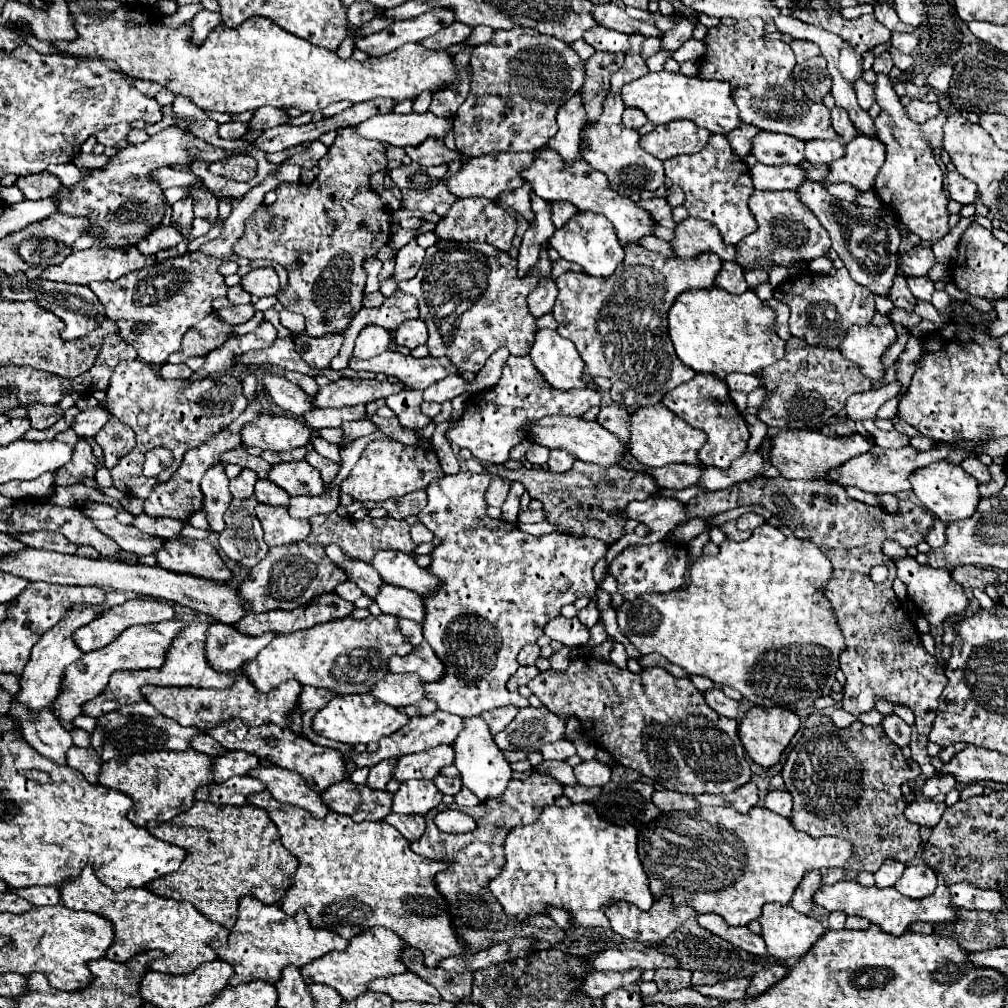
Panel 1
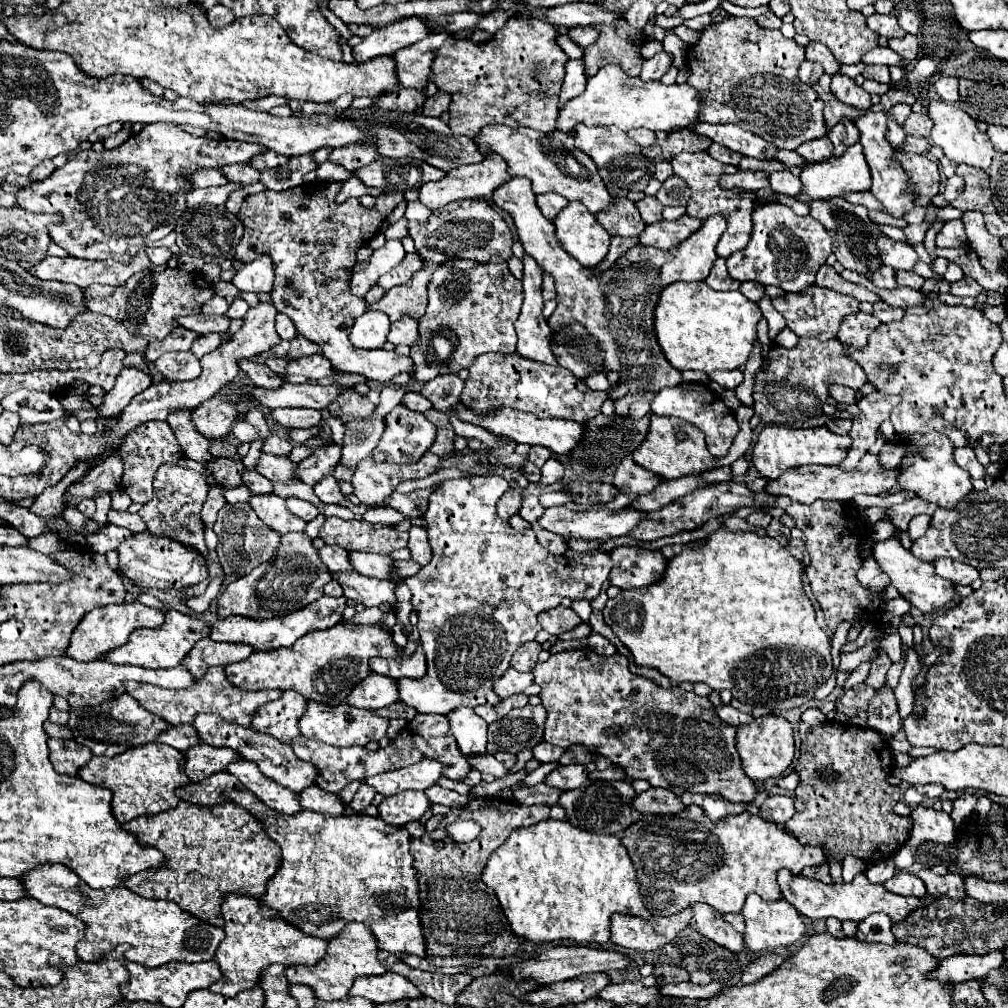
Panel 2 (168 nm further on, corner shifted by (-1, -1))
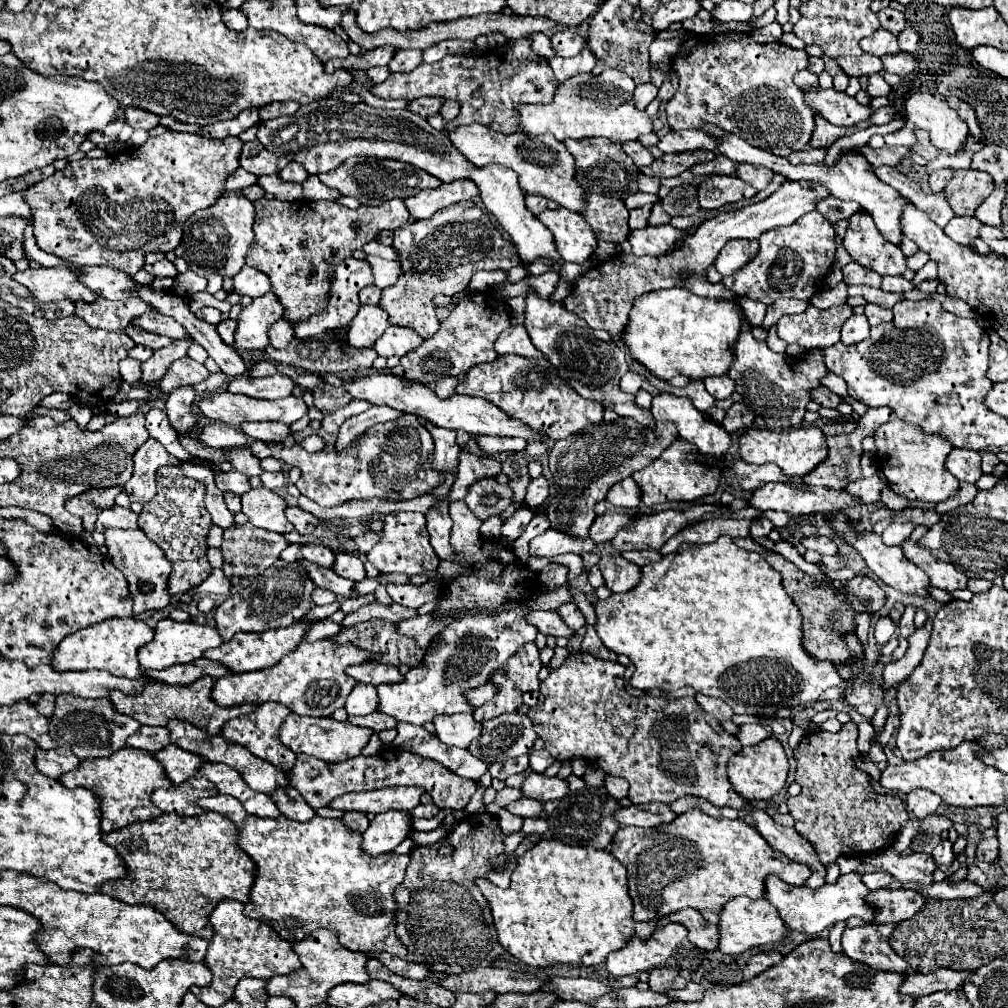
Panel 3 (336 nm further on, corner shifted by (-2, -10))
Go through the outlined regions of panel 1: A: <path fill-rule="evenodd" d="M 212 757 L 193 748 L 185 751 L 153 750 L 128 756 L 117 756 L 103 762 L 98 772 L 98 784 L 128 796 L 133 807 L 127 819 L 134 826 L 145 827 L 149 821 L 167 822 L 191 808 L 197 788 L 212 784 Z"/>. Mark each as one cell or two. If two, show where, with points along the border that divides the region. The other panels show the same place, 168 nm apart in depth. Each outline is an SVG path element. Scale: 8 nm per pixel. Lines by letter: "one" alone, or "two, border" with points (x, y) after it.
A: one

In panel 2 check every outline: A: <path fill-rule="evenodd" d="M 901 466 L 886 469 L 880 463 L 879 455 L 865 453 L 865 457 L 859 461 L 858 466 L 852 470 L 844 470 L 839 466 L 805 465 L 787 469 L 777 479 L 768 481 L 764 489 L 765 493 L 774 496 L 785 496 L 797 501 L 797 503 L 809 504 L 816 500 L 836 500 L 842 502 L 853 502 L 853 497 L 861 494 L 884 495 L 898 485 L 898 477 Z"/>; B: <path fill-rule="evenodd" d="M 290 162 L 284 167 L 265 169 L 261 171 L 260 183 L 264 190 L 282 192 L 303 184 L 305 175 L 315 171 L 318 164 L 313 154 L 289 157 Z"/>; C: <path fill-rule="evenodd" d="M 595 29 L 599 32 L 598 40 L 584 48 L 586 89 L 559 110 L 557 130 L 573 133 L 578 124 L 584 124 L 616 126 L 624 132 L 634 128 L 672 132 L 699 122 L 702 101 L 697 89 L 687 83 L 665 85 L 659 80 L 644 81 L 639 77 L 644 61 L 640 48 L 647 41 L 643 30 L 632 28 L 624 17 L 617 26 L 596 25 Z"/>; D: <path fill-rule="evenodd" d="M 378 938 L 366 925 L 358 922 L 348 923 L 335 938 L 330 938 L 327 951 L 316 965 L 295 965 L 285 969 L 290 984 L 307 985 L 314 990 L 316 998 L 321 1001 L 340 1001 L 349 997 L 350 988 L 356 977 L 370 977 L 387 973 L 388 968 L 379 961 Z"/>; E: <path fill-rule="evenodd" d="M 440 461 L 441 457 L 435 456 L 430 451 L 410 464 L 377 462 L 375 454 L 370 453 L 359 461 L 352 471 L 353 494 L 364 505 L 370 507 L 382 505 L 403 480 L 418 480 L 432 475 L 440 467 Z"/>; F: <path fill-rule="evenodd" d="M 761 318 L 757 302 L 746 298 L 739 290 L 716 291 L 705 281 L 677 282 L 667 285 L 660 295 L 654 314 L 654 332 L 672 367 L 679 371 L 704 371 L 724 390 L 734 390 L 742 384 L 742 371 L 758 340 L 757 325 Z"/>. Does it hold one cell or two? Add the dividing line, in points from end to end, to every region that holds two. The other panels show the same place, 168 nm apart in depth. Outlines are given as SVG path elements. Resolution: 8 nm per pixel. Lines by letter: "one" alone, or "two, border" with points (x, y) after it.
A: one
B: one
C: two, border (638, 75), (631, 74), (615, 64), (605, 64), (587, 78)
D: one
E: one
F: two, border (742, 370), (718, 369), (709, 374)

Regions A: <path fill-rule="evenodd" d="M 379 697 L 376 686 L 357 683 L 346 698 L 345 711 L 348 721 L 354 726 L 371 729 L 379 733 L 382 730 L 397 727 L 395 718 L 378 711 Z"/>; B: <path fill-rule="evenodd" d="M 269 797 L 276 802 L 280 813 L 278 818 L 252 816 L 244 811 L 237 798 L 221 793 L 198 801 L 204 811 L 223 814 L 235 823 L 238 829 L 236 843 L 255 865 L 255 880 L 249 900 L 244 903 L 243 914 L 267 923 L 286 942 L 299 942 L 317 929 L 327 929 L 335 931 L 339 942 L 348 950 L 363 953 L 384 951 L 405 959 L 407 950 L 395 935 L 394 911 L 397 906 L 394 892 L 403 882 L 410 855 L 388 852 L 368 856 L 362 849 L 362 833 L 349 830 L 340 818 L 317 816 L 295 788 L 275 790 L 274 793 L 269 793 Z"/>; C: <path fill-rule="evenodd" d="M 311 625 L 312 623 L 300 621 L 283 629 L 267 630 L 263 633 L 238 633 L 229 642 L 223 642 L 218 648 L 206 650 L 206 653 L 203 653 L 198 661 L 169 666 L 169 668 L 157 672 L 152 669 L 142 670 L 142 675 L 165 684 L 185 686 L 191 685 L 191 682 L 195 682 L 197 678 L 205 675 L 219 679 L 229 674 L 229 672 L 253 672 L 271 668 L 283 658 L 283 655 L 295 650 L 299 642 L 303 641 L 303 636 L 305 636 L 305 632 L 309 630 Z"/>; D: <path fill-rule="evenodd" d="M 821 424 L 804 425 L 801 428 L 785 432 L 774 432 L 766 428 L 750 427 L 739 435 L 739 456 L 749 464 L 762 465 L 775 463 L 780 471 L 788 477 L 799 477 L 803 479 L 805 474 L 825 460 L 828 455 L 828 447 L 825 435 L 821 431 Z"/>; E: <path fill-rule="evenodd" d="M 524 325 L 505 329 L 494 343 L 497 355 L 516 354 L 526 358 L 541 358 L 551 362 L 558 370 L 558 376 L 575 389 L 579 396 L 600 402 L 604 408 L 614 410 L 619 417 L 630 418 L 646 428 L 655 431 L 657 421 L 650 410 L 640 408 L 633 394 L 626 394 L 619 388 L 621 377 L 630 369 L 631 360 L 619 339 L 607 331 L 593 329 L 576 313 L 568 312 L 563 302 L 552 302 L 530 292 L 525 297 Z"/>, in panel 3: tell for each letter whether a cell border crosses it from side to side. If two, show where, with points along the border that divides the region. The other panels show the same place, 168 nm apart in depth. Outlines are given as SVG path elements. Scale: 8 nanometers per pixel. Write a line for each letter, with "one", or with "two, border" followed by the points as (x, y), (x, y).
A: two, border (377, 711), (375, 710), (364, 715), (348, 715)
B: two, border (280, 815), (300, 821), (316, 815)
C: two, border (202, 657), (218, 661), (229, 671)
D: one
E: two, border (524, 324), (534, 347), (544, 356)

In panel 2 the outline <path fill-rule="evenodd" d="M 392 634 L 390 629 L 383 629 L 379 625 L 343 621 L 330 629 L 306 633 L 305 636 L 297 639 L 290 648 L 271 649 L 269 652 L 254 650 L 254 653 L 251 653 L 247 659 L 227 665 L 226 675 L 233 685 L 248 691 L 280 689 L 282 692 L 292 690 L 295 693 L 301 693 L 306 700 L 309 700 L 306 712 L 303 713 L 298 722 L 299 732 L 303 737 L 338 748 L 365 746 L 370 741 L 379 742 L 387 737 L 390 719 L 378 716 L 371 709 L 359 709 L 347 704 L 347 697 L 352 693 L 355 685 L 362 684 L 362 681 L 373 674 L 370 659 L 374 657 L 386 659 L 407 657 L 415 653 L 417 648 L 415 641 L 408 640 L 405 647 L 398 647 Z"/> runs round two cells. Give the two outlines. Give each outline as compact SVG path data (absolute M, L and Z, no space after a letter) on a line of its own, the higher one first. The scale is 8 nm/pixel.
M343 621L330 629L306 633L297 639L290 648L271 649L269 652L254 650L247 659L227 665L228 680L240 689L263 691L280 689L301 693L309 701L317 703L341 703L355 685L362 684L373 674L370 659L382 657L407 657L415 653L415 641L409 641L405 647L398 647L392 638L390 629L374 624L355 624Z
M309 701L306 712L303 713L298 722L299 732L303 737L338 748L365 746L370 741L379 742L387 737L388 725L390 725L390 719L378 716L371 709L353 707L347 704L347 701L337 704Z

